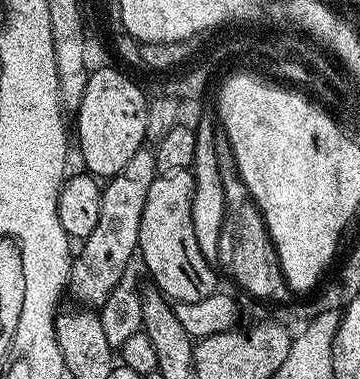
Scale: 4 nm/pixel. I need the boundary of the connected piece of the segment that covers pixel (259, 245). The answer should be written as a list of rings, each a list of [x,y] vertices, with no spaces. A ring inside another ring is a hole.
[[[218,126],[213,135],[216,150],[216,161],[223,180],[224,214],[223,225],[220,226],[219,252],[217,267],[227,272],[244,291],[258,300],[282,300],[291,295],[286,284],[278,255],[268,239],[266,224],[262,220],[262,212],[250,197],[248,186],[238,176],[238,167],[234,164],[234,152],[226,137],[226,131]]]

